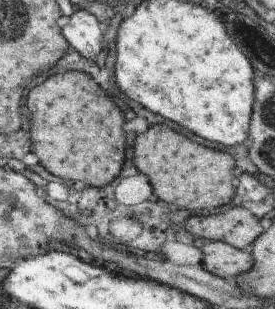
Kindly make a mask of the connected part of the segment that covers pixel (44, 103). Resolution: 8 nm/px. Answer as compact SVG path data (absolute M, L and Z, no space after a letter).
M68 71L48 77L28 93L28 111L32 113L30 139L36 147L34 153L50 173L70 181L84 181L87 186L96 188L102 188L120 175L126 153L126 133L122 131L124 113L88 73Z

